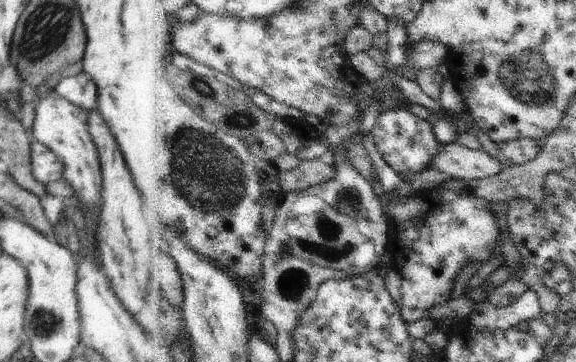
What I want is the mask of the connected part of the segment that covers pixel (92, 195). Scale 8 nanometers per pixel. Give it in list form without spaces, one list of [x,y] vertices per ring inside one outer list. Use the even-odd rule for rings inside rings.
[[[51,92],[36,102],[34,112],[31,138],[44,144],[65,162],[62,166],[62,179],[74,188],[74,194],[78,195],[81,204],[88,204],[88,206],[96,208],[96,212],[98,212],[98,208],[100,208],[100,164],[96,146],[86,128],[88,111],[67,102],[66,98],[59,97],[56,92]]]

